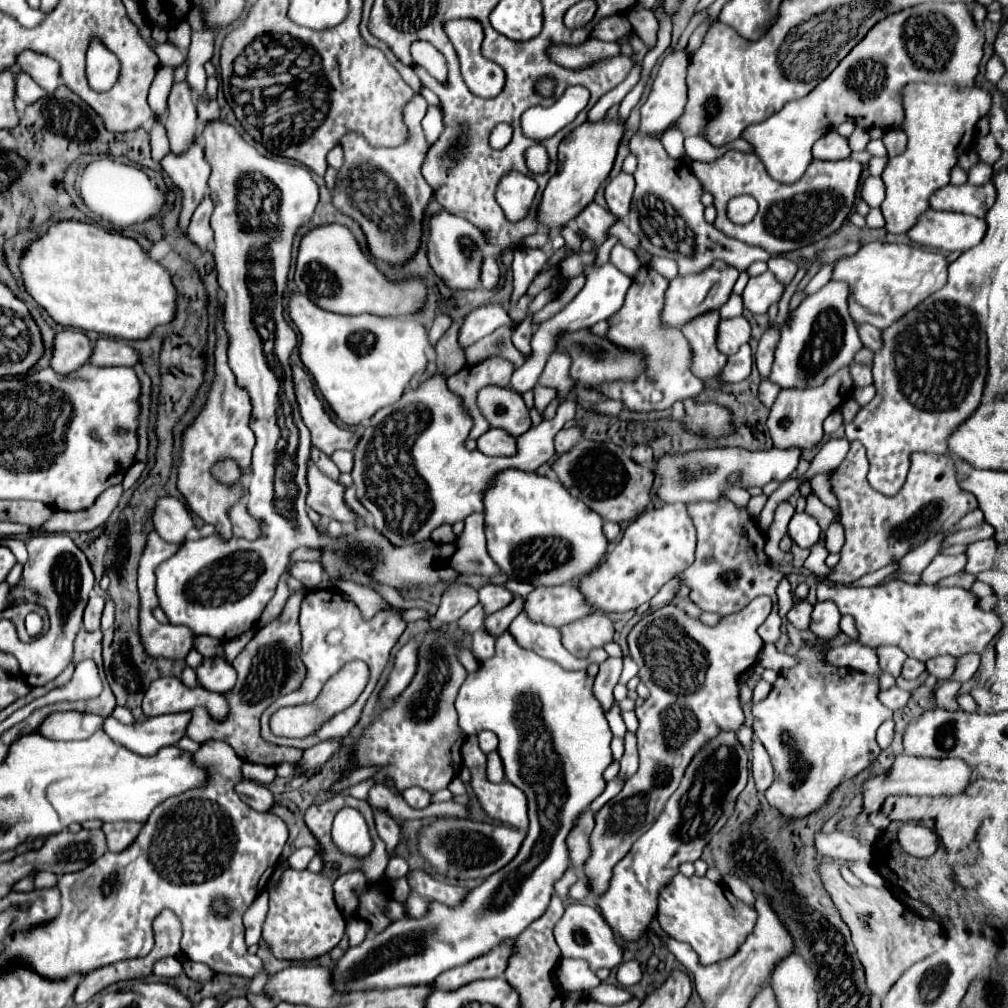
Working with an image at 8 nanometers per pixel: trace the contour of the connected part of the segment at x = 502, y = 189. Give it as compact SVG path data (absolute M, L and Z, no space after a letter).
M505 173L497 185L497 203L509 221L519 221L527 215L537 193L537 183L523 173Z

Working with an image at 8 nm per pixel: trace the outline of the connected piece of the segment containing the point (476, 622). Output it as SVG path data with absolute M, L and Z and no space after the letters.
M475 605L473 609L469 609L459 621L457 621L457 629L465 635L481 629L483 625L483 619L485 619L485 613L483 613L483 607L481 605Z

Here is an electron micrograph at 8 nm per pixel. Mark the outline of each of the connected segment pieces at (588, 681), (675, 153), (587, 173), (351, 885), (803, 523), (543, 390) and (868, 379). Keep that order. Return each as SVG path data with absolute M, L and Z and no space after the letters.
M505 631L495 639L495 655L491 659L481 661L479 669L469 673L465 683L459 689L455 699L455 709L459 715L459 729L465 735L477 735L487 729L499 737L499 755L505 765L505 777L509 783L517 785L529 805L529 831L517 853L517 857L499 869L491 877L487 877L481 885L469 891L467 901L457 907L445 907L433 903L429 913L421 919L405 919L395 921L387 929L377 935L369 935L361 945L349 947L347 953L335 961L333 965L333 989L337 993L353 995L365 993L371 989L393 989L403 985L425 985L431 983L441 971L463 965L491 947L499 945L505 939L515 939L519 933L535 919L539 919L553 895L553 885L563 873L569 869L569 855L565 849L565 839L569 829L573 829L573 821L591 805L595 797L599 797L605 789L603 771L613 761L609 743L611 729L605 721L603 707L593 695L593 677L587 671L567 671L557 663L533 653L531 649L523 649L517 645L515 637Z
M669 129L665 135L663 135L663 147L665 151L669 153L669 157L673 159L685 159L685 149L683 149L683 135L681 131L675 131L675 129Z
M615 105L609 109L607 117L601 123L587 123L585 121L581 127L571 131L559 145L559 153L565 155L565 163L549 179L549 183L543 191L543 199L541 199L539 209L537 209L537 223L551 233L560 231L566 244L575 253L581 252L582 241L577 236L576 231L567 223L573 217L577 217L577 213L581 213L581 209L585 209L585 205L589 205L589 201L593 201L593 195L597 193L599 185L609 175L613 161L615 161L615 155L617 155L617 145L619 145L621 135L623 135L623 123L617 121L617 105Z
M361 871L345 873L345 875L337 877L337 881L333 883L335 901L337 901L337 907L341 909L345 919L351 919L355 915L357 901L361 897L361 893L365 891L365 887L367 887L367 881Z
M795 513L789 521L789 537L799 545L799 547L811 547L819 541L819 525L817 519L811 517L809 513Z
M537 387L535 391L535 407L539 409L539 413L543 413L543 409L557 397L557 389L549 389L549 387Z
M851 363L851 377L853 377L853 385L855 387L863 387L863 385L871 385L873 383L871 367L869 365Z

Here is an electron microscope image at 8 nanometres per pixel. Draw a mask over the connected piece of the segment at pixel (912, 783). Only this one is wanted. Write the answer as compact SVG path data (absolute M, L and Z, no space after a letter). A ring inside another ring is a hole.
M899 753L893 759L893 765L871 779L865 781L863 787L863 813L879 811L883 801L889 795L955 795L961 793L971 779L973 769L965 765L961 759L921 759L909 757L907 753Z

